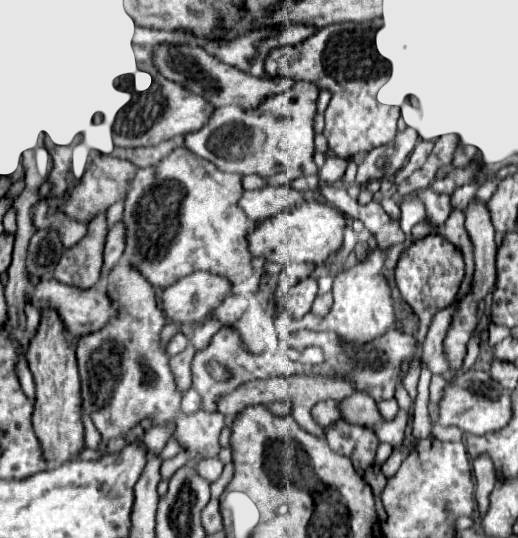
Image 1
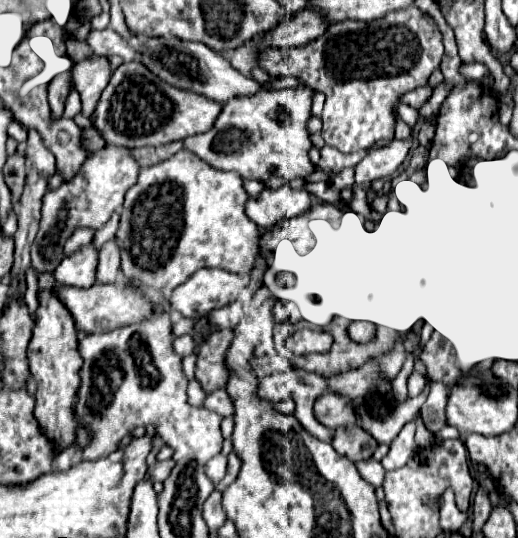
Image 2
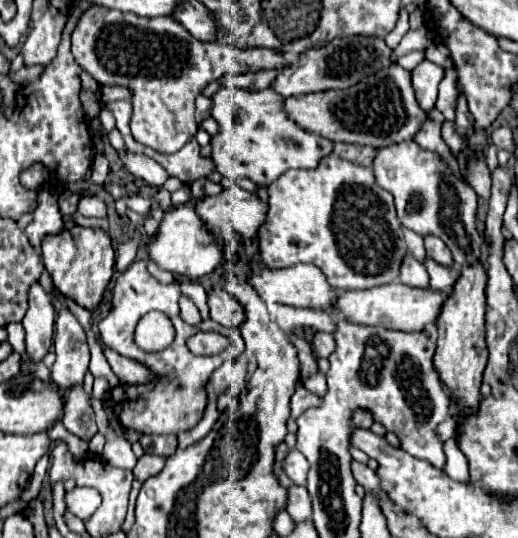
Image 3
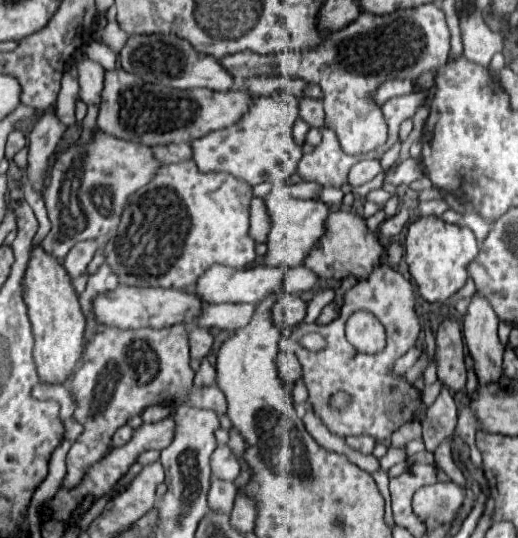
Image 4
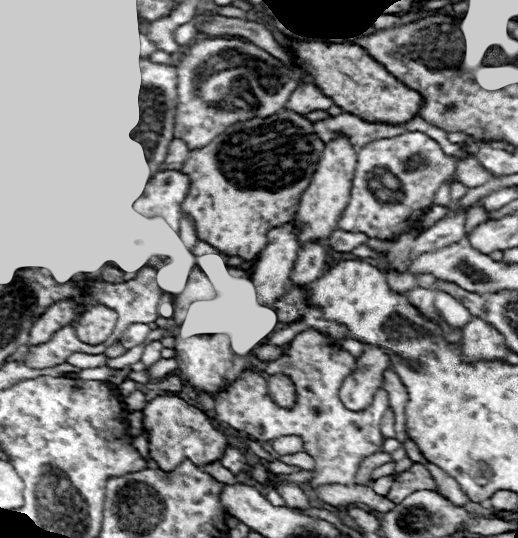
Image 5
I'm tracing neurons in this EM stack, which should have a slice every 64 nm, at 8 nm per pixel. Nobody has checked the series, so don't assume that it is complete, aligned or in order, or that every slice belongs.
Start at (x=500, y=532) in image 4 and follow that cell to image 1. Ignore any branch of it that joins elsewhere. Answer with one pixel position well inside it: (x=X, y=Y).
(x=506, y=502)

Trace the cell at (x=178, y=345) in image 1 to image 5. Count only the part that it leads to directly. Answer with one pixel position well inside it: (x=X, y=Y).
(x=340, y=241)

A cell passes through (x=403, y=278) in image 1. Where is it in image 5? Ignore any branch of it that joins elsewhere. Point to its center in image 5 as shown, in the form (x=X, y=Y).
(x=178, y=430)

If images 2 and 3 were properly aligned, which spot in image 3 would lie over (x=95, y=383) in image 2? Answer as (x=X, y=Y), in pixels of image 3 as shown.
(x=422, y=383)

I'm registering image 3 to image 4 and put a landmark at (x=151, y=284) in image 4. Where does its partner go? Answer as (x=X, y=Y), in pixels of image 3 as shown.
(x=366, y=284)

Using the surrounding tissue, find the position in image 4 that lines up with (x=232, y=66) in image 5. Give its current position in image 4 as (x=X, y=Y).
(x=77, y=176)

